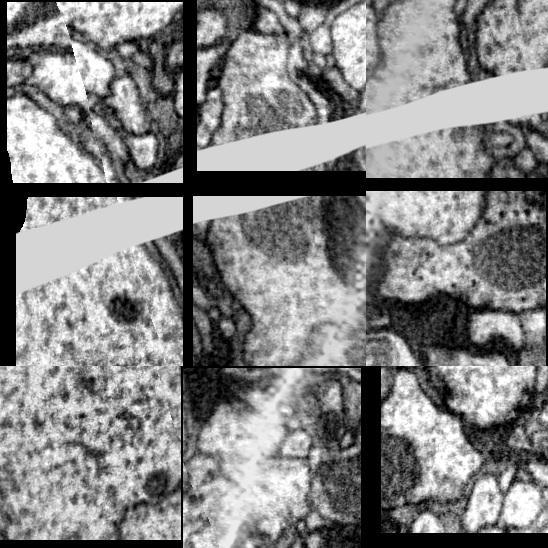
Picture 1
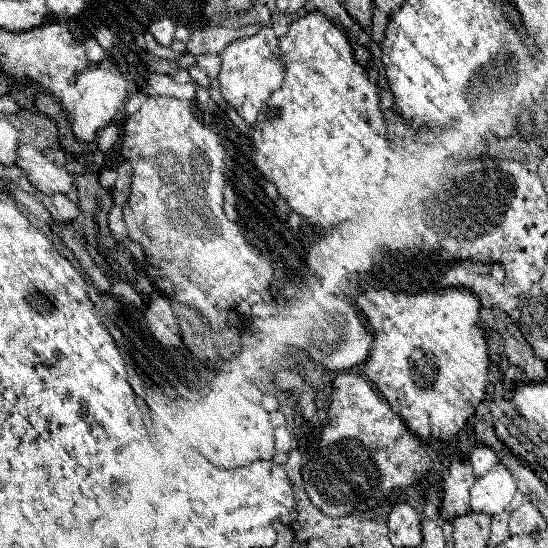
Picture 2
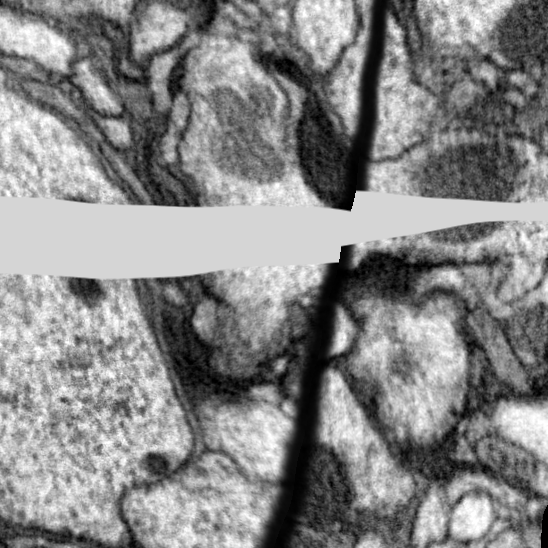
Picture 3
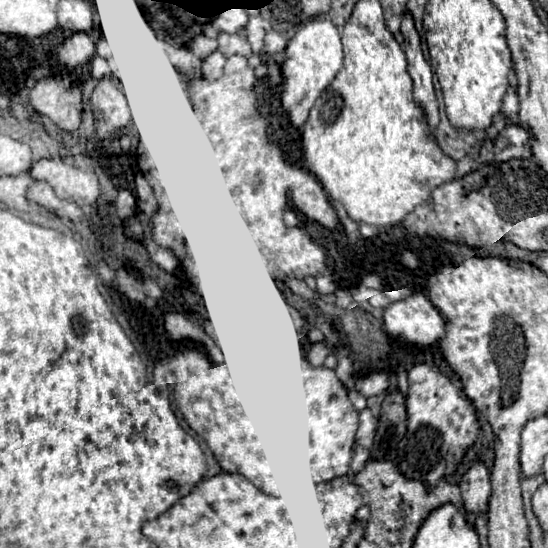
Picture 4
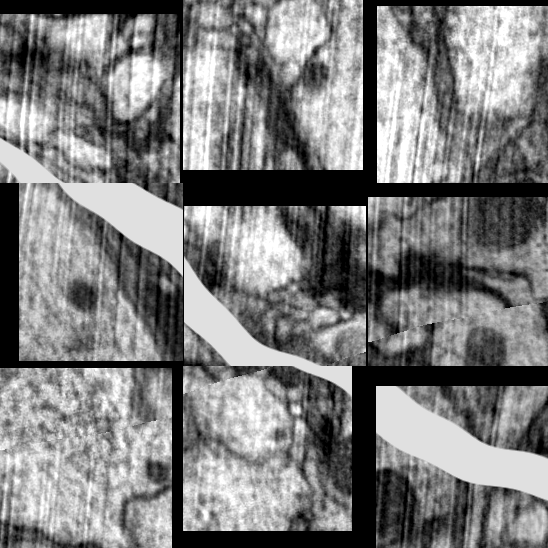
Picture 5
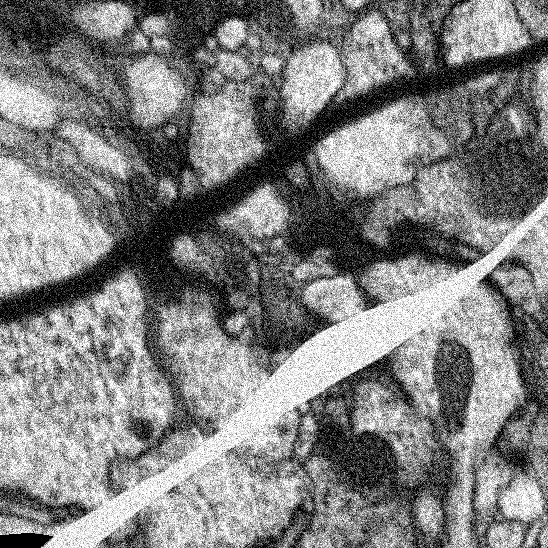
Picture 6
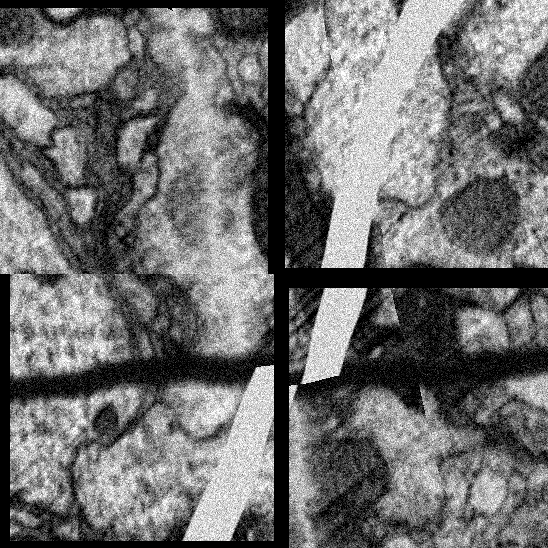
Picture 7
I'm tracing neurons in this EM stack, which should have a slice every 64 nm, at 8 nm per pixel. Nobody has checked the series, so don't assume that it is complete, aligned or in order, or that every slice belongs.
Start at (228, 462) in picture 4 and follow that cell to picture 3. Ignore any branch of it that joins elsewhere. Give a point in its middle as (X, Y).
(258, 438)

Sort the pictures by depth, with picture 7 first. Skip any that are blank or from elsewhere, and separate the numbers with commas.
7, 1, 3, 2, 5, 6, 4

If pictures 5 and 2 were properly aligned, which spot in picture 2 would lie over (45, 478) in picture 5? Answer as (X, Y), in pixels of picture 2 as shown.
(8, 499)

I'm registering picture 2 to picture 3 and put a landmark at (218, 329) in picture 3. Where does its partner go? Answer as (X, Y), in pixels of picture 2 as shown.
(174, 327)

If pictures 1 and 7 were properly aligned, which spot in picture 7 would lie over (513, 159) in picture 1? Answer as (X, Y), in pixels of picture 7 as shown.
(480, 125)

